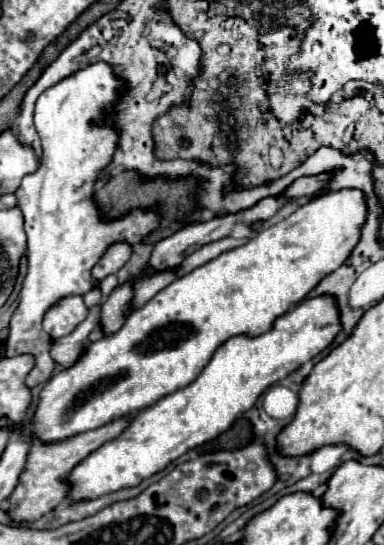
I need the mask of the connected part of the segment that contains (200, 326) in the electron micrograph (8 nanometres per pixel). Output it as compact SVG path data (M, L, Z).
M348 188L322 194L306 204L300 204L292 214L258 232L244 246L228 250L208 264L194 268L180 276L170 286L160 290L142 308L134 310L124 326L110 338L100 338L90 344L74 366L52 376L42 388L34 420L28 424L38 438L62 440L78 432L104 426L120 416L134 414L152 406L156 400L172 394L176 388L190 384L208 364L212 354L232 336L262 334L272 330L274 322L302 302L314 286L348 260L352 248L358 244L362 228L368 218L368 198L362 190Z

